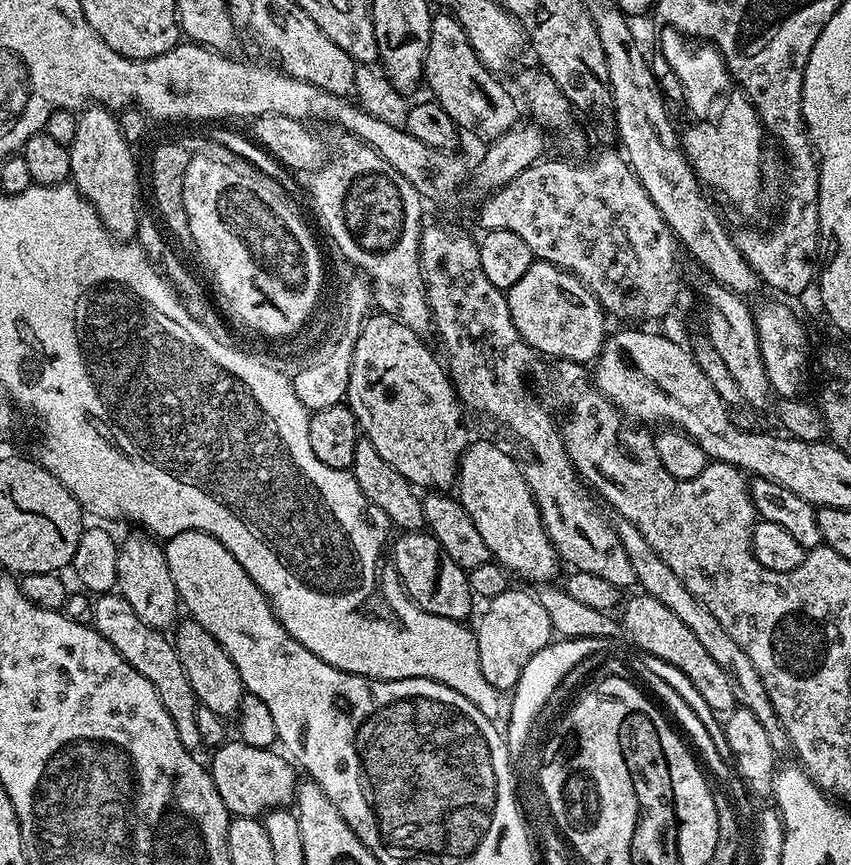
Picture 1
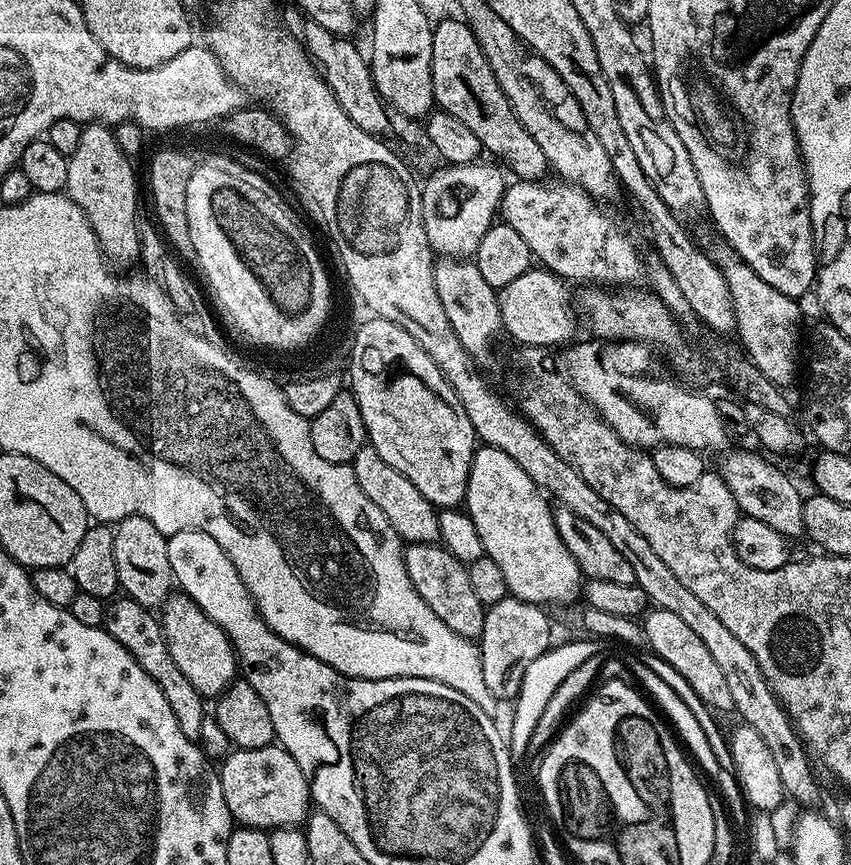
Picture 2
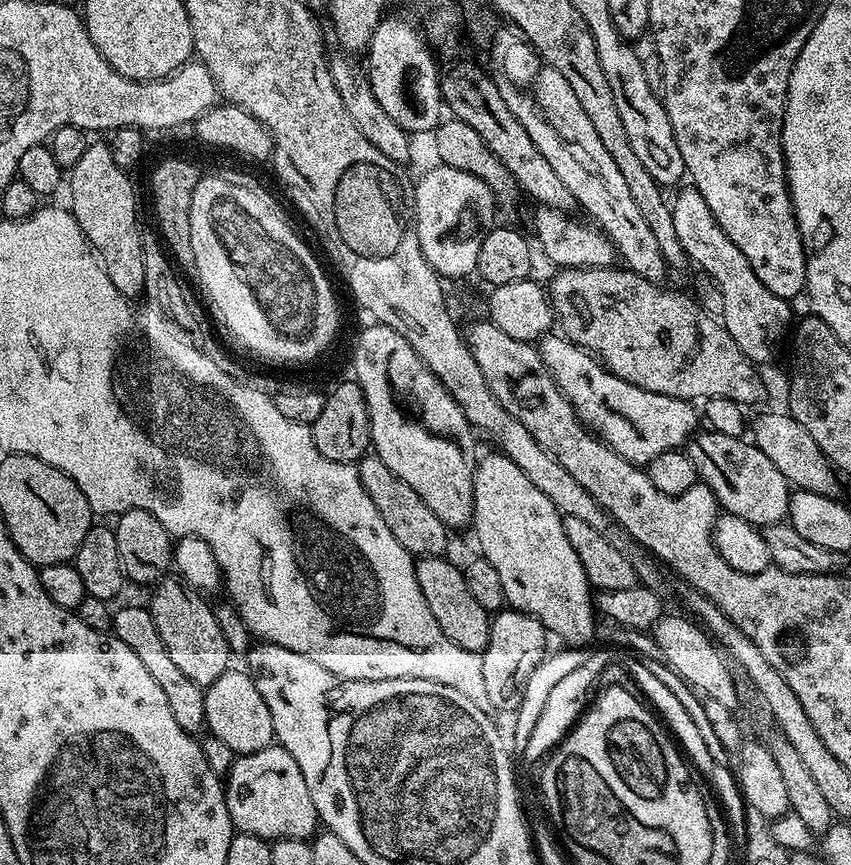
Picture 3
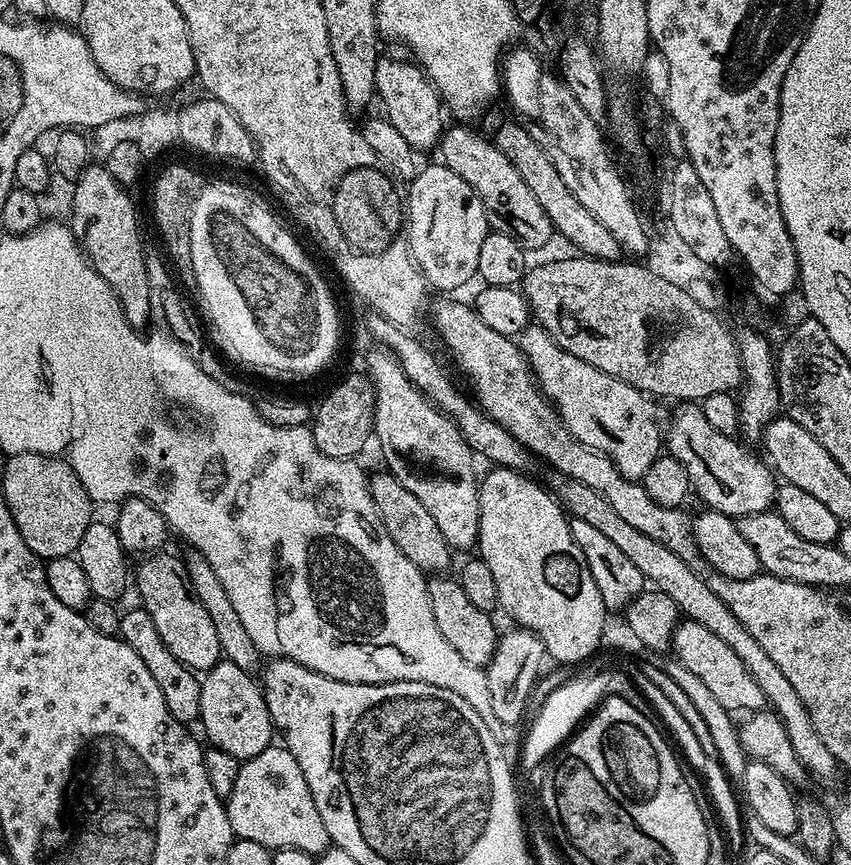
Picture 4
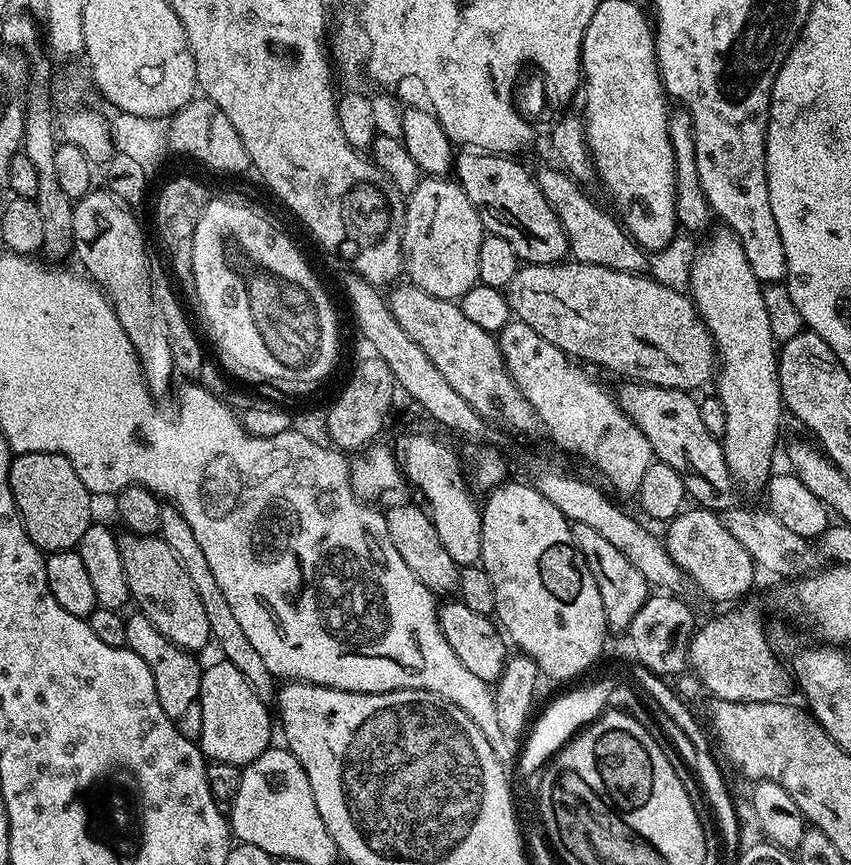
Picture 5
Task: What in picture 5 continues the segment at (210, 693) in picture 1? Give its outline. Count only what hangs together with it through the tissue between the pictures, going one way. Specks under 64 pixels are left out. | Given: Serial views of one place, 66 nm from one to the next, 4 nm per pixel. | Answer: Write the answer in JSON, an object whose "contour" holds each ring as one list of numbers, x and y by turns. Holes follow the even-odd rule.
{"contour":[[125,531,124,537,115,541,116,549,124,571,124,586,127,595,136,602,139,611,170,642,193,654,200,654,212,640,210,622,206,622,206,613,202,610,202,602,194,591,194,585,182,570,178,558,174,558,174,550,166,546,166,542,155,536,138,536,135,532]]}

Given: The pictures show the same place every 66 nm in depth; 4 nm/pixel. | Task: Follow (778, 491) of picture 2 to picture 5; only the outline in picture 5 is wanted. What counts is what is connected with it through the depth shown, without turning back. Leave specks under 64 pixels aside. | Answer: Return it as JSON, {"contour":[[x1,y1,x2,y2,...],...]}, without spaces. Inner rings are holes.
{"contour":[[628,382,625,385,625,388,618,392,620,408,636,423,638,430,642,430,642,434,646,434,646,438,652,447,653,457,659,463,680,472,680,475,687,481,687,495,691,499,693,496,696,499,693,501,699,507,713,510,733,507,732,492,734,493,734,485,730,470,726,466,724,446,714,434,710,434,710,430,706,430,706,426,702,422,699,403,695,399,692,401,693,397,689,393,679,392,677,388,659,388,653,384,639,382]]}

